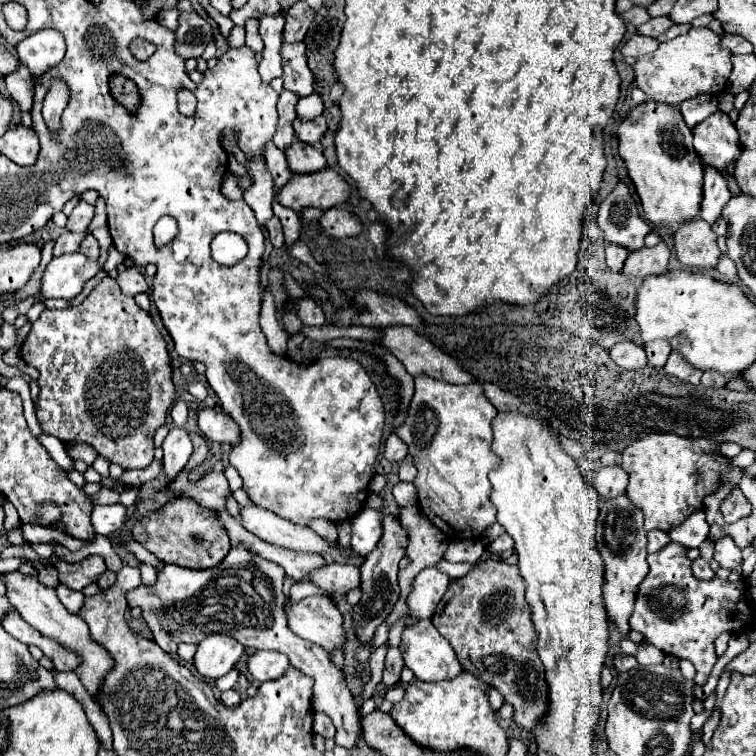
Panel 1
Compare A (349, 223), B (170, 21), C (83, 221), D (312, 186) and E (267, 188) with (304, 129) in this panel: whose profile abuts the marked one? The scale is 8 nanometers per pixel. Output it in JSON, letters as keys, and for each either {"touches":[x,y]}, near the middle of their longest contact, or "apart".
{"A":"apart","B":"apart","C":"apart","D":"apart","E":"apart"}

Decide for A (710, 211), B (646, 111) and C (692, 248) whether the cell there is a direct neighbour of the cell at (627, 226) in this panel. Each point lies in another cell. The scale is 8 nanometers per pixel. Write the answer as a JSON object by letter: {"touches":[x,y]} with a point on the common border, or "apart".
{"A":"apart","B":{"touches":[646,220]},"C":"apart"}

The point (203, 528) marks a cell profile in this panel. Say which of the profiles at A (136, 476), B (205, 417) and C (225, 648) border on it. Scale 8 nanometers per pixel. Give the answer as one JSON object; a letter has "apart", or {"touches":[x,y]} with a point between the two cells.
{"A":"apart","B":"apart","C":"apart"}

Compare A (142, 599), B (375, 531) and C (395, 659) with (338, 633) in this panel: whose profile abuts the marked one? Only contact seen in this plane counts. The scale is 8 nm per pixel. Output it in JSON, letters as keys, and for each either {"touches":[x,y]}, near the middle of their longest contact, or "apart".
{"A":{"touches":[297,634]},"B":"apart","C":"apart"}

